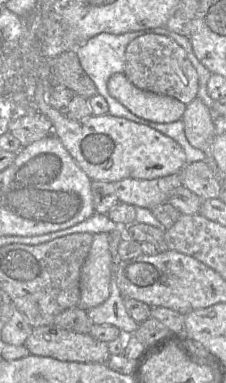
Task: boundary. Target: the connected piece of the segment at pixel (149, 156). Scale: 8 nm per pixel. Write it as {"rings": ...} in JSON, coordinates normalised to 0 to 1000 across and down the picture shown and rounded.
{"rings":[[[177,211],[146,248],[159,290],[199,300],[235,324],[248,352],[345,431],[407,467],[518,475],[558,465],[668,470],[792,452],[823,433],[823,402],[770,363],[659,329],[487,298],[363,313],[288,305],[208,264],[217,222]]]}

